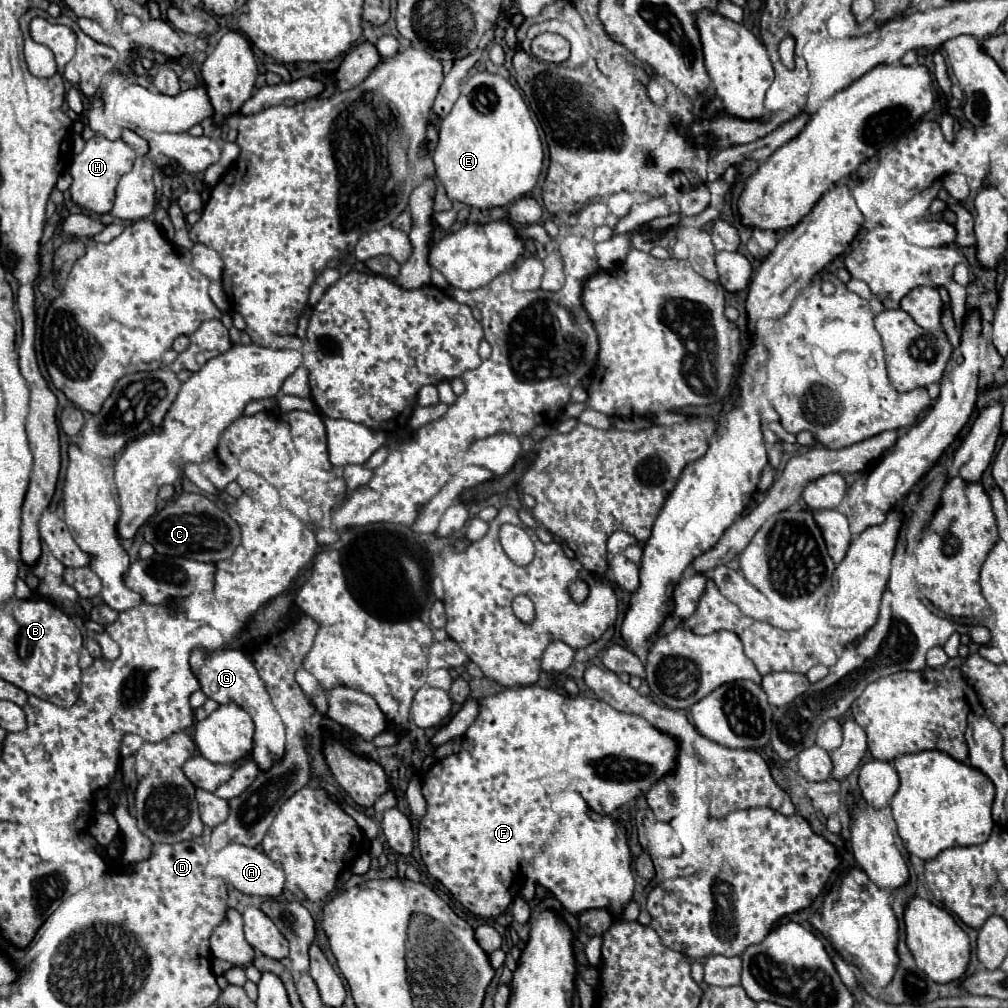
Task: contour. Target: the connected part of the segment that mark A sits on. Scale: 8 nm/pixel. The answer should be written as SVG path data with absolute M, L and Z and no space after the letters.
M230 843L224 849L220 849L218 853L214 853L204 869L204 875L210 877L220 877L224 879L228 885L232 885L234 889L238 889L240 893L246 895L260 895L260 897L278 897L284 889L284 871L280 869L280 865L276 865L268 855L264 855L262 851L254 849L254 847L246 847L246 845L238 845L238 843Z

